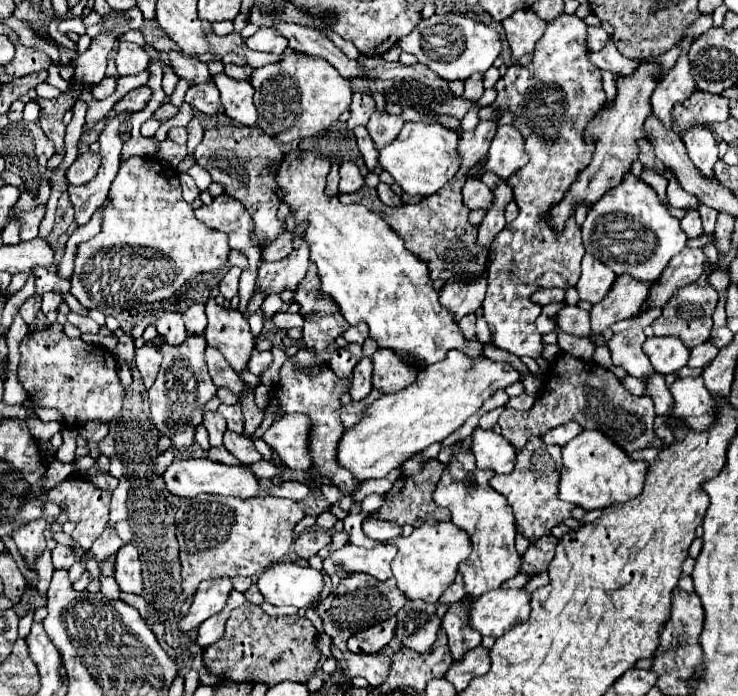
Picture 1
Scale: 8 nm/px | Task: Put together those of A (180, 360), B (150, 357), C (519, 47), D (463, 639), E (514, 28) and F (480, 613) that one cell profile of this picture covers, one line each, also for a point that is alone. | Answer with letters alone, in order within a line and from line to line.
A
B
C E
D
F

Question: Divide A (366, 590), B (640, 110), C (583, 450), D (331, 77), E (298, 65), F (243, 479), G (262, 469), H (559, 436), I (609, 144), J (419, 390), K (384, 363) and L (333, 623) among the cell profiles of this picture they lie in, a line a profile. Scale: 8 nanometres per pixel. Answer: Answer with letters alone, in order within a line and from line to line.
A L
B I
C
D E
F
G
H
J
K

